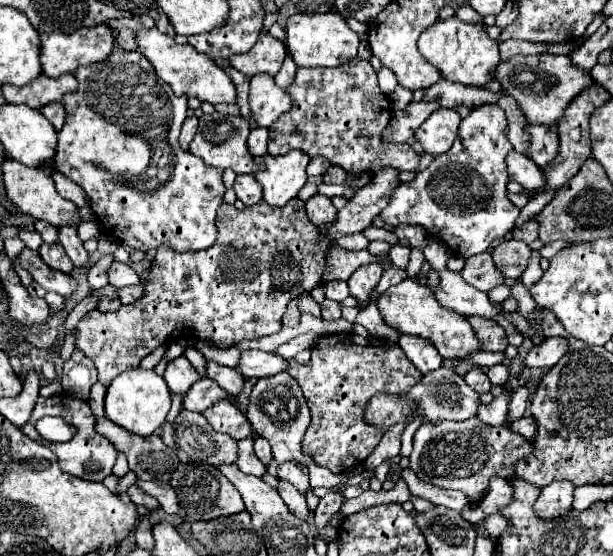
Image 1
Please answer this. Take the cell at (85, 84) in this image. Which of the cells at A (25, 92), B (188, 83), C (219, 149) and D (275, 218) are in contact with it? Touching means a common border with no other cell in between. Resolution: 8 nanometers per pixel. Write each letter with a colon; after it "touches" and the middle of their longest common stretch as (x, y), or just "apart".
A: touches (72, 91)
B: touches (160, 77)
C: touches (204, 161)
D: touches (197, 250)

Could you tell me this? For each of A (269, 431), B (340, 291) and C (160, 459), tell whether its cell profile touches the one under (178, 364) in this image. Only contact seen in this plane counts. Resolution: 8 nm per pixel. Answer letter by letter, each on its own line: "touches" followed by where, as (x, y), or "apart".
A: apart
B: apart
C: apart

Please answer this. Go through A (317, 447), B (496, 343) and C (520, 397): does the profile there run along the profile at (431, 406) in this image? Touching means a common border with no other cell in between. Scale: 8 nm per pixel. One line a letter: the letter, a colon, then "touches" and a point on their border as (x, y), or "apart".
A: touches (385, 393)
B: apart
C: apart

